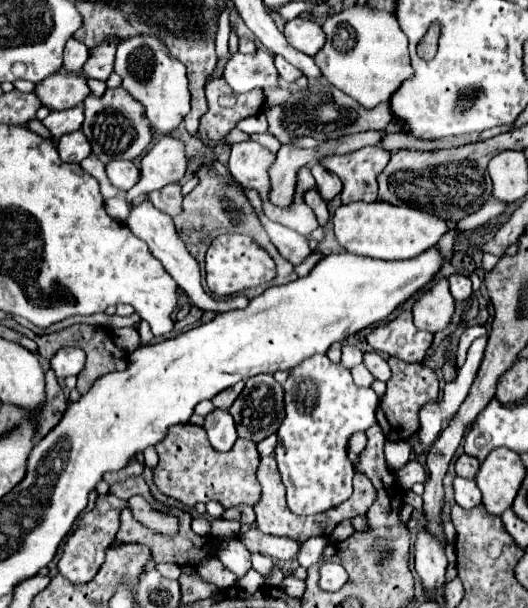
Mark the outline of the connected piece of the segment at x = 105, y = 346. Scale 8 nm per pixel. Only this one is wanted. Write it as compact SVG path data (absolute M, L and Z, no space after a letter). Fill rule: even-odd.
M74 324L74 326L68 326L68 328L64 328L64 330L60 330L60 332L54 332L54 334L42 334L42 336L36 334L36 342L38 342L38 346L40 346L38 352L40 352L44 358L56 354L56 352L58 352L60 348L64 348L64 346L80 346L80 348L86 352L86 366L84 366L82 372L80 372L80 388L78 388L80 394L86 394L88 388L92 386L92 382L94 382L98 376L102 376L102 374L106 374L106 372L114 372L114 370L126 370L126 366L128 366L128 362L126 362L126 352L120 350L120 348L114 344L114 338L110 336L108 328L104 328L104 326Z

